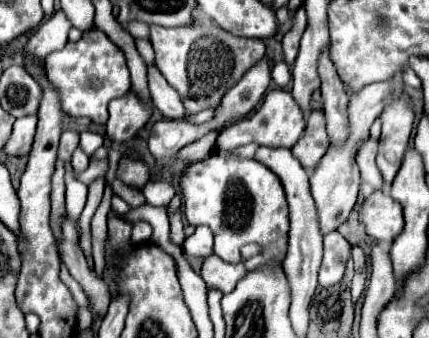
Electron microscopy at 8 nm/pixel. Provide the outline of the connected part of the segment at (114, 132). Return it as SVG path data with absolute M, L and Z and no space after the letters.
M129 90L125 96L109 102L107 136L115 142L125 142L149 122L151 114L153 106L149 106L149 102L141 102L141 98Z

